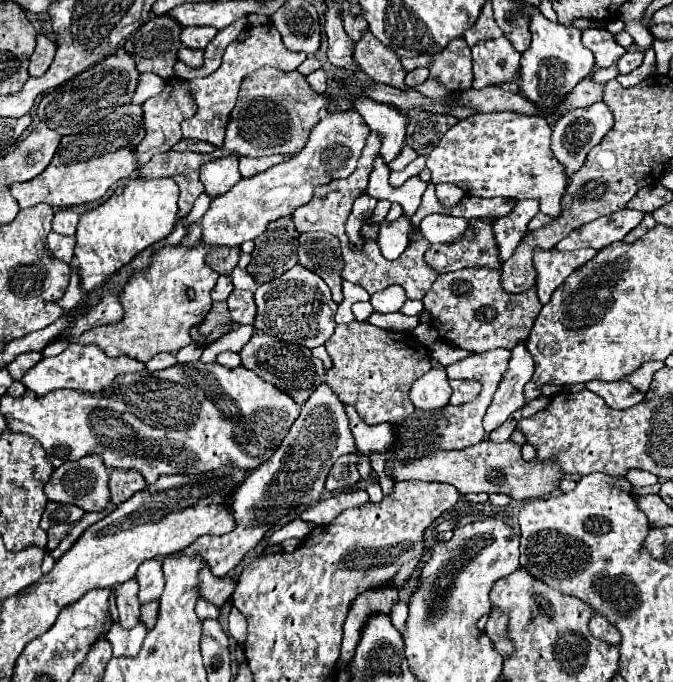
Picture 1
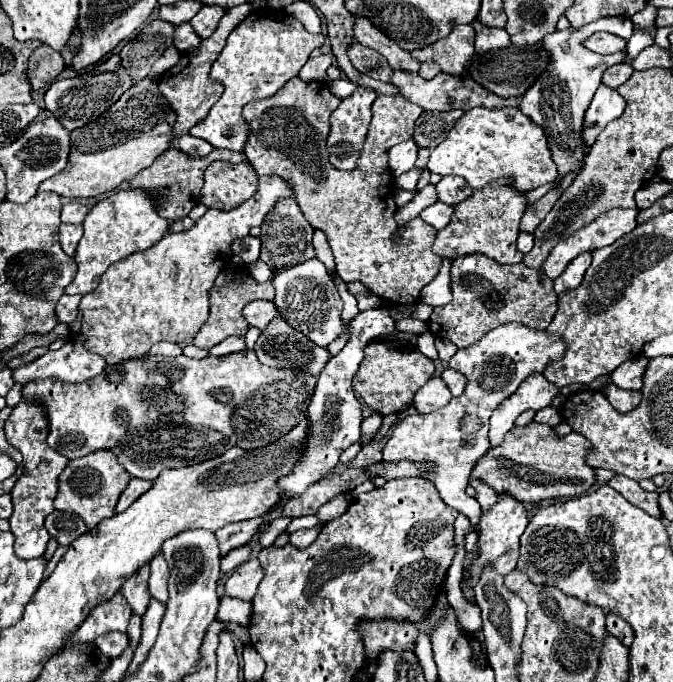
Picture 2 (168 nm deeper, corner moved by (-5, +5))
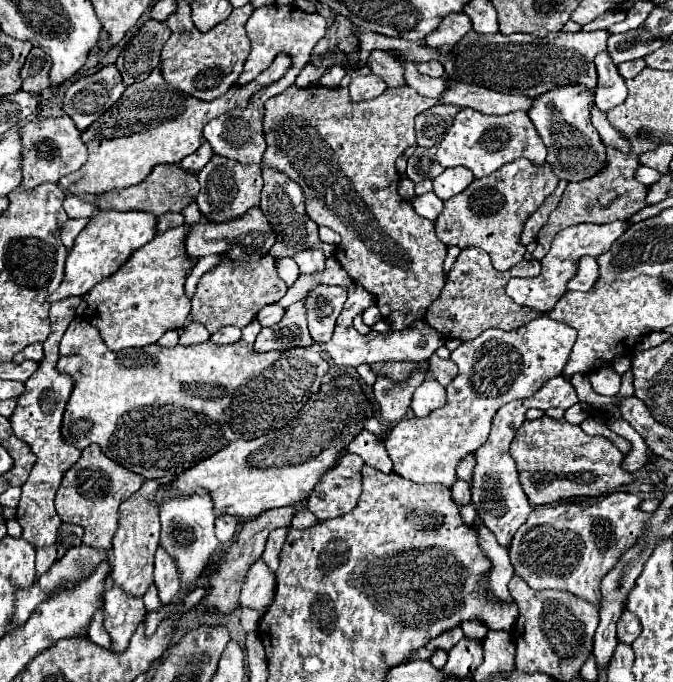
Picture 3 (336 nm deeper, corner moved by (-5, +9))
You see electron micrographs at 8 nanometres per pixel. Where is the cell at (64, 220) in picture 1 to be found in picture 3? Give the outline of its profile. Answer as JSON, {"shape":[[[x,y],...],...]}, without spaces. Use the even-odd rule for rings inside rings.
{"shape":[[[68,195],[64,199],[64,209],[68,213],[70,219],[80,219],[80,217],[92,217],[92,213],[96,213],[96,207],[92,203],[82,201],[76,195]]]}

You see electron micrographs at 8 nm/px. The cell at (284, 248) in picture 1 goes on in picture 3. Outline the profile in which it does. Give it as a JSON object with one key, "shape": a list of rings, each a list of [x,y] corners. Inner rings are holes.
{"shape":[[[262,165],[262,177],[264,177],[264,189],[260,199],[260,209],[266,215],[268,223],[272,225],[272,231],[276,233],[276,243],[270,249],[270,255],[274,259],[282,259],[282,257],[294,257],[294,253],[298,251],[320,249],[326,257],[332,257],[334,245],[322,243],[318,239],[318,225],[304,211],[304,193],[298,187],[298,183],[290,181],[286,175],[278,173],[276,169],[264,167],[264,165]]]}

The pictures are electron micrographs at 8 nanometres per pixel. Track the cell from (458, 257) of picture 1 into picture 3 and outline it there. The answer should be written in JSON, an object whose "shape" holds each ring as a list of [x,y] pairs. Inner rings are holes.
{"shape":[[[526,159],[506,163],[492,175],[474,179],[460,195],[454,195],[444,203],[444,211],[434,223],[436,235],[448,247],[482,247],[490,255],[494,269],[508,271],[526,255],[526,247],[520,243],[524,219],[544,203],[556,185],[558,179],[550,165],[536,167]]]}

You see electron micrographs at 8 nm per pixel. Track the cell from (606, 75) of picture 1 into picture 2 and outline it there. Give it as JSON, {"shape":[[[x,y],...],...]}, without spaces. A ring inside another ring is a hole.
{"shape":[[[634,29],[632,37],[628,39],[626,51],[628,51],[628,59],[634,59],[640,51],[644,51],[646,47],[654,45],[654,33],[652,31],[642,31],[642,29]]]}

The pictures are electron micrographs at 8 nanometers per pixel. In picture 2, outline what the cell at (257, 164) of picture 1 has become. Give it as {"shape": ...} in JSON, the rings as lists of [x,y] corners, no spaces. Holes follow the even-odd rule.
{"shape":[[[170,147],[166,153],[162,153],[154,165],[150,169],[140,171],[132,181],[130,187],[132,189],[146,189],[148,193],[152,193],[152,199],[156,203],[158,213],[166,219],[166,221],[178,221],[182,217],[186,217],[190,213],[190,209],[200,201],[200,189],[204,183],[204,171],[212,161],[246,161],[244,153],[234,153],[234,151],[222,151],[222,149],[214,149],[210,155],[202,157],[202,159],[192,159],[186,153],[182,153],[176,147]]]}

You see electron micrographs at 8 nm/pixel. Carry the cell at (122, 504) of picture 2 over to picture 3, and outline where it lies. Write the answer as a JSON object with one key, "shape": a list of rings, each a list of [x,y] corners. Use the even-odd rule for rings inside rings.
{"shape":[[[148,479],[142,483],[142,487],[122,501],[118,509],[118,529],[112,539],[112,579],[116,585],[120,585],[126,593],[134,597],[142,597],[148,587],[152,585],[152,569],[154,569],[154,551],[158,547],[158,537],[160,537],[160,521],[158,521],[158,505],[152,501],[154,493],[160,489],[158,481]]]}

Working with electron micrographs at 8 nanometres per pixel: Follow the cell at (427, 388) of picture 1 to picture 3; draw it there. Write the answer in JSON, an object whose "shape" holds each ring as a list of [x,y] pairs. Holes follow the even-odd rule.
{"shape":[[[428,377],[412,397],[412,411],[416,417],[426,417],[442,405],[446,405],[446,389],[438,381]]]}

